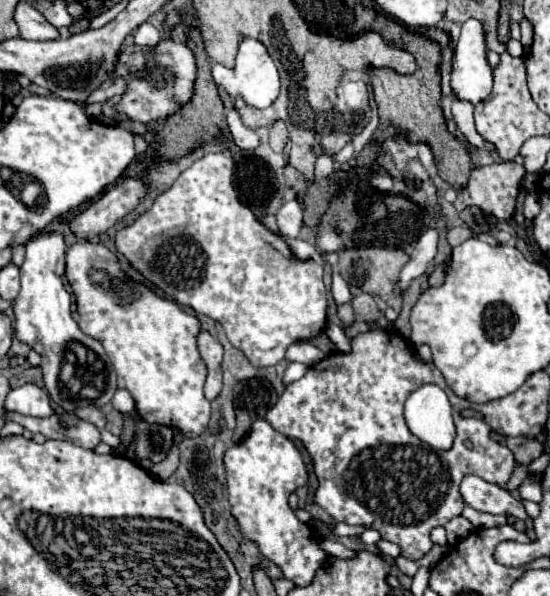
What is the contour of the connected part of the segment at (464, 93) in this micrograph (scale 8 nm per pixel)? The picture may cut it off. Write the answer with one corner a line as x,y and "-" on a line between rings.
462,26
452,60
452,90
460,100
476,104
490,96
494,74
486,54
488,48
484,26

